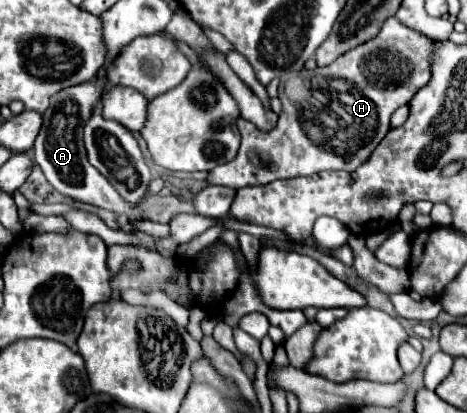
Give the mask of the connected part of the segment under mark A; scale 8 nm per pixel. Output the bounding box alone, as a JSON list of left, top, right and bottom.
[33,78,141,220]

